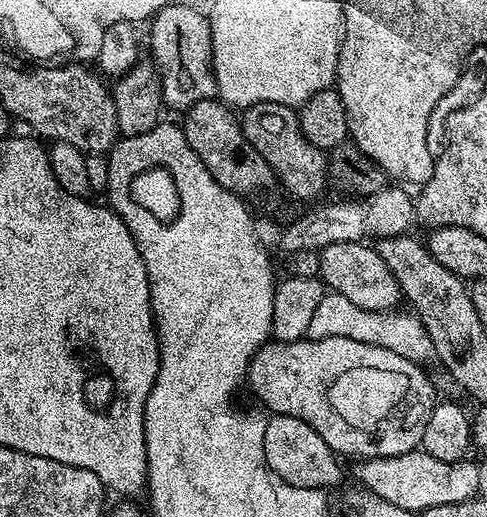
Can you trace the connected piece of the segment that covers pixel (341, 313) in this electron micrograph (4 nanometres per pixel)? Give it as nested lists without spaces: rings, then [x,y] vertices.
[[[329,292],[321,299],[319,308],[315,308],[315,316],[311,316],[308,337],[313,340],[318,338],[359,340],[363,344],[387,348],[391,352],[395,352],[395,356],[403,356],[412,362],[425,364],[428,358],[434,357],[431,336],[427,336],[427,332],[416,314],[401,313],[364,310],[359,308],[359,304],[351,304],[351,300],[347,300],[347,296],[339,296]]]

